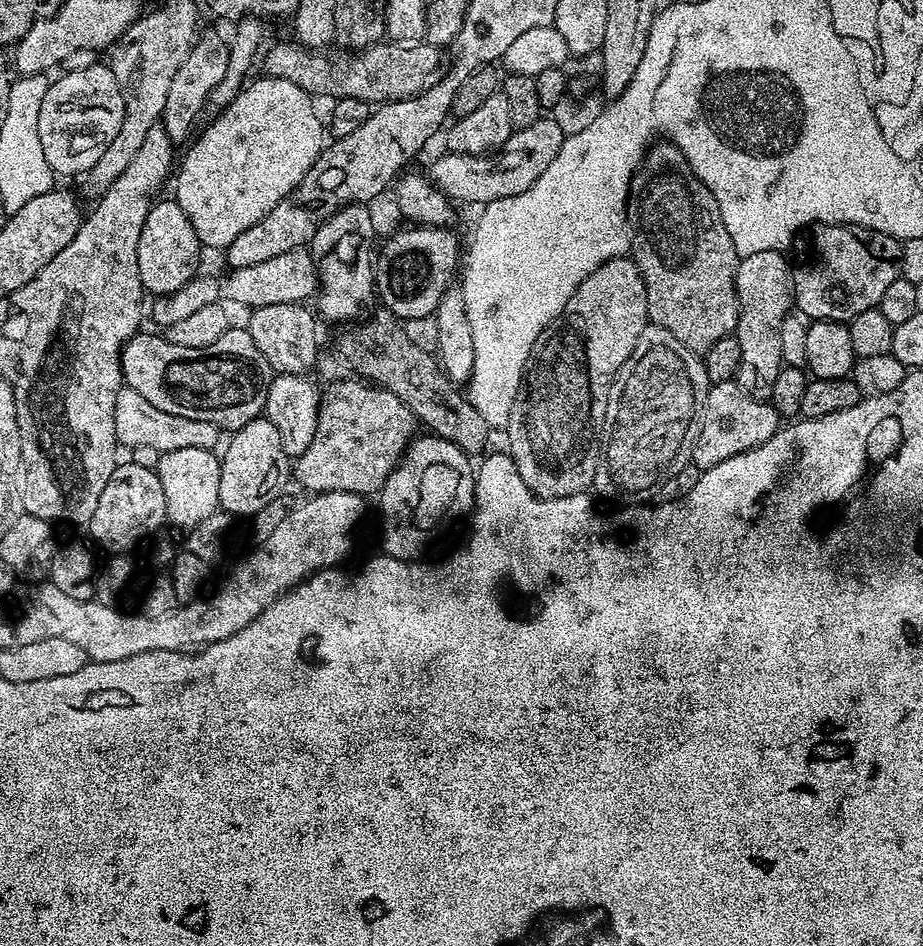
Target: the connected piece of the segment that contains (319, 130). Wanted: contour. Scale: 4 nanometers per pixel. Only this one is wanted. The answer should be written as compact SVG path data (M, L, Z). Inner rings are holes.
M267 74L261 77L261 80L253 79L241 90L228 103L227 108L217 115L220 117L200 137L197 135L187 145L188 153L181 164L179 161L178 171L174 176L175 202L182 206L182 210L186 210L186 218L190 218L190 226L194 226L205 249L228 249L230 242L234 242L234 238L238 238L242 230L250 230L254 222L270 214L270 210L274 210L274 206L278 206L278 202L289 196L298 182L302 182L326 144L326 128L322 123L322 116L320 120L312 105L313 97L294 86L294 82L286 82L286 78L274 78Z

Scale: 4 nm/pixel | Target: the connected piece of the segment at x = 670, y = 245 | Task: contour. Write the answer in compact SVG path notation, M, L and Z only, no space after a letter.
M656 142L644 153L644 163L636 169L635 176L632 177L632 187L628 193L628 227L630 229L630 259L638 266L638 270L644 279L646 286L646 306L648 307L648 319L655 327L664 328L674 338L684 343L690 351L697 354L707 352L718 338L726 338L736 331L736 323L740 317L740 303L736 297L736 266L738 263L738 253L730 234L724 225L725 220L718 210L718 202L714 194L710 194L708 187L692 173L692 165L678 150L678 146L671 142Z

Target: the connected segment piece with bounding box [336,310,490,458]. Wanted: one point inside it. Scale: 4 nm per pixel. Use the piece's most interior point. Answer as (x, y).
(377, 345)

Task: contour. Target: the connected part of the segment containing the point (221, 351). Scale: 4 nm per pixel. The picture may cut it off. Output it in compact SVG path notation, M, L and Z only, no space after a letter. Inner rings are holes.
M229 327L218 342L205 348L172 344L163 335L137 334L125 342L120 351L120 369L124 384L138 390L146 402L178 414L198 418L198 422L216 424L221 430L235 430L263 413L272 385L274 369L266 362L262 350L254 346L247 327Z

